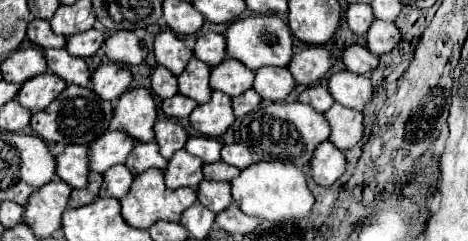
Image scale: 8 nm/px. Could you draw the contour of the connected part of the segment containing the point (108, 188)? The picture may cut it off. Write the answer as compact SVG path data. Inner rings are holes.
M124 164L108 168L104 172L104 182L102 182L102 188L100 188L98 196L100 198L116 198L116 200L120 200L122 196L128 194L132 178L134 178L134 174Z

